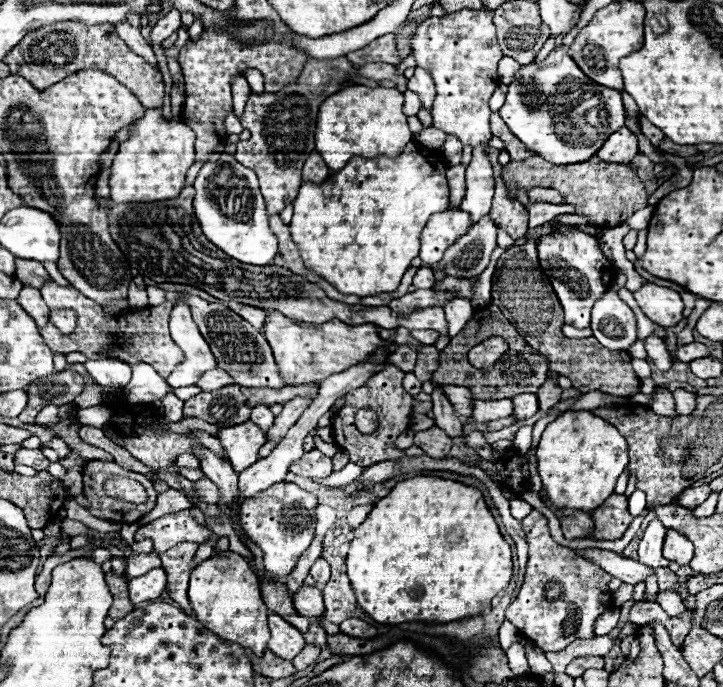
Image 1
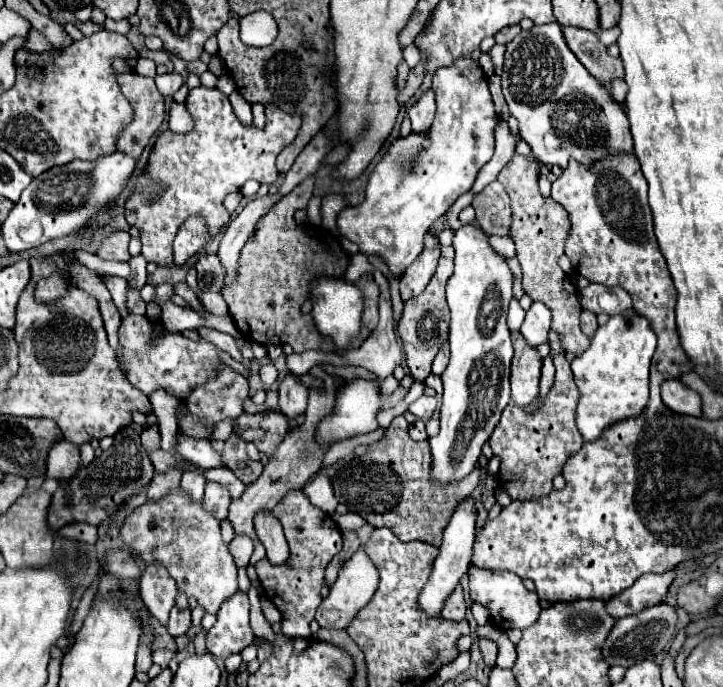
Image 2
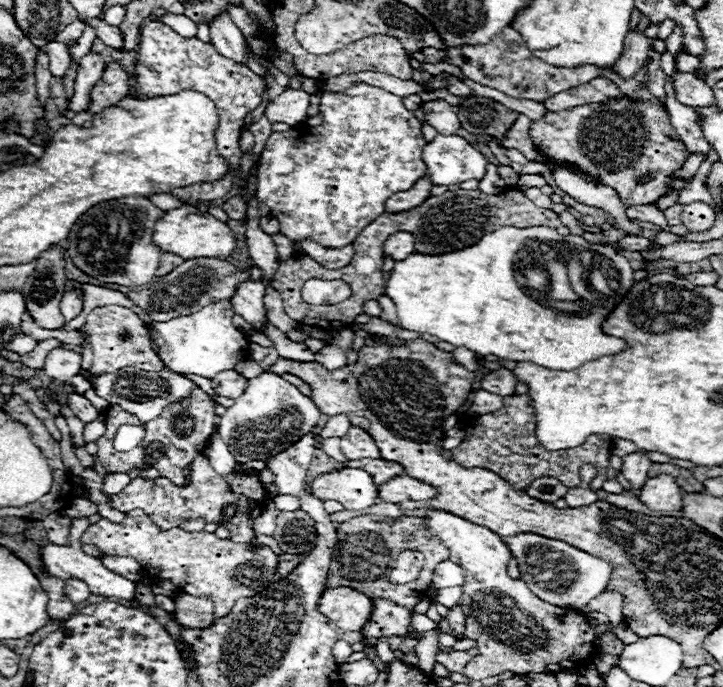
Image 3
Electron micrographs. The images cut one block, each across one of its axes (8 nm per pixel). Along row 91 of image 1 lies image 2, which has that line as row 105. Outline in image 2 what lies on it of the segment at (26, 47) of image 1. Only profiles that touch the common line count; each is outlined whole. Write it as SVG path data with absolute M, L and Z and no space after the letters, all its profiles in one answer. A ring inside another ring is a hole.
M122 72L116 76L118 78L118 86L124 94L124 98L132 104L134 108L134 114L132 114L132 122L126 124L122 130L120 130L120 136L116 138L116 148L120 152L126 152L126 154L132 154L134 158L140 156L140 152L144 150L144 146L148 144L150 136L160 128L162 120L164 120L164 98L162 94L158 92L156 84L154 84L154 78L148 78L148 76L142 76L138 72Z

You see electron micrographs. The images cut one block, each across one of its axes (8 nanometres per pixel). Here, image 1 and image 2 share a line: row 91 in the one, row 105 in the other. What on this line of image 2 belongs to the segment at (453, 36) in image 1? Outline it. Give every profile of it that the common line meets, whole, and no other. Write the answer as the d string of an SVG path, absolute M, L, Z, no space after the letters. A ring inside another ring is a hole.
M460 56L456 64L438 68L434 72L432 90L436 94L436 116L432 128L424 134L408 134L406 138L396 138L370 174L370 178L376 180L368 180L366 200L360 206L344 208L336 220L340 236L358 244L360 252L364 254L378 254L396 276L400 276L408 264L416 260L424 248L424 236L434 220L446 214L454 200L472 188L480 168L494 154L494 128L498 124L498 114L488 90L488 80L484 72L480 72L480 64L472 60L472 56Z

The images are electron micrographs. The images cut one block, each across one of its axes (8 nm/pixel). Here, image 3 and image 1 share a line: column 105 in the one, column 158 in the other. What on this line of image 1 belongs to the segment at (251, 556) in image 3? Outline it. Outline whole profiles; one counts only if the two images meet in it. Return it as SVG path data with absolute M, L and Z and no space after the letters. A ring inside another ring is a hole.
M189 509L162 516L146 526L140 526L136 530L134 540L146 540L150 538L154 542L154 552L162 554L172 546L180 542L196 542L204 544L212 532L192 520Z

